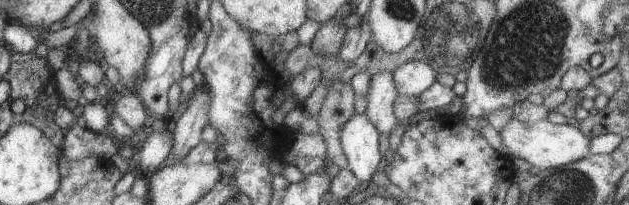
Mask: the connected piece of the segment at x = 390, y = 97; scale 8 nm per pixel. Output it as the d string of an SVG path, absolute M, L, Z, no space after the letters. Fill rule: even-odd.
M381 71L370 76L370 89L366 94L366 117L380 133L391 134L399 124L394 113L394 102L398 95L394 73Z

